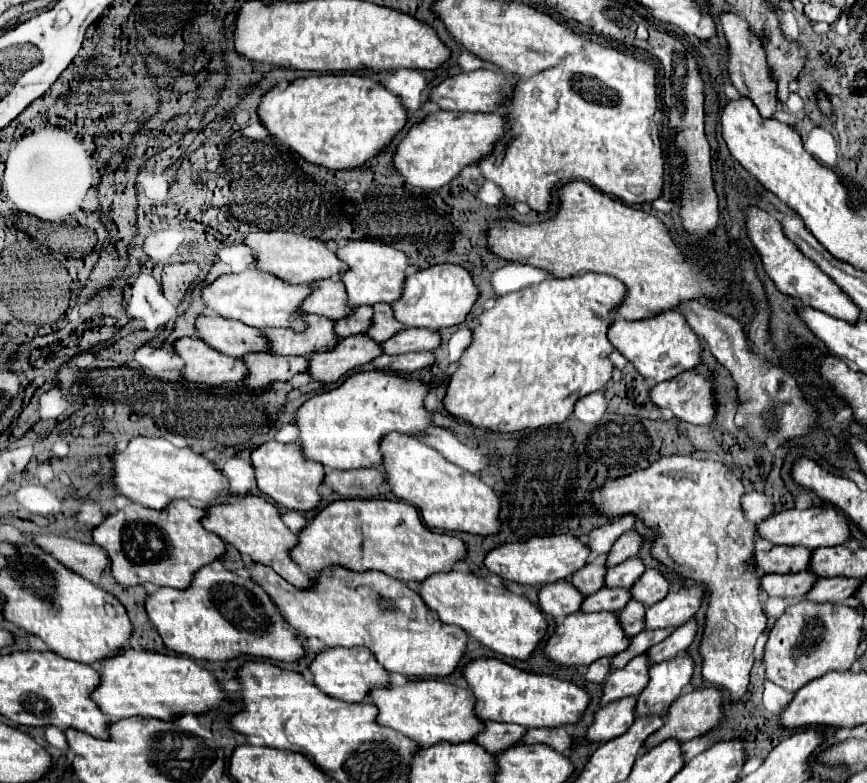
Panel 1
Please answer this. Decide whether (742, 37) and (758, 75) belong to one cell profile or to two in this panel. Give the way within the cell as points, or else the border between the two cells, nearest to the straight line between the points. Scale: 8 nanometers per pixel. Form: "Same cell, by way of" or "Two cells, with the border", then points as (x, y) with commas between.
Same cell, by way of (749, 53), (757, 61)

